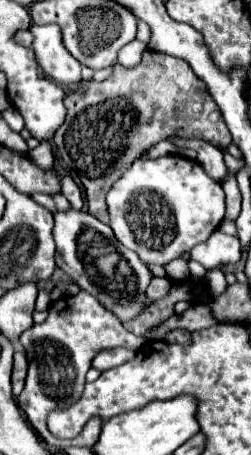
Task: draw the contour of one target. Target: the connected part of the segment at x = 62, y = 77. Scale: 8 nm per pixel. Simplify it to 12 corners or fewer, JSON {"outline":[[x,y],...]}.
{"outline":[[31,24],[45,78],[79,84],[81,64],[65,52],[55,24]]}

